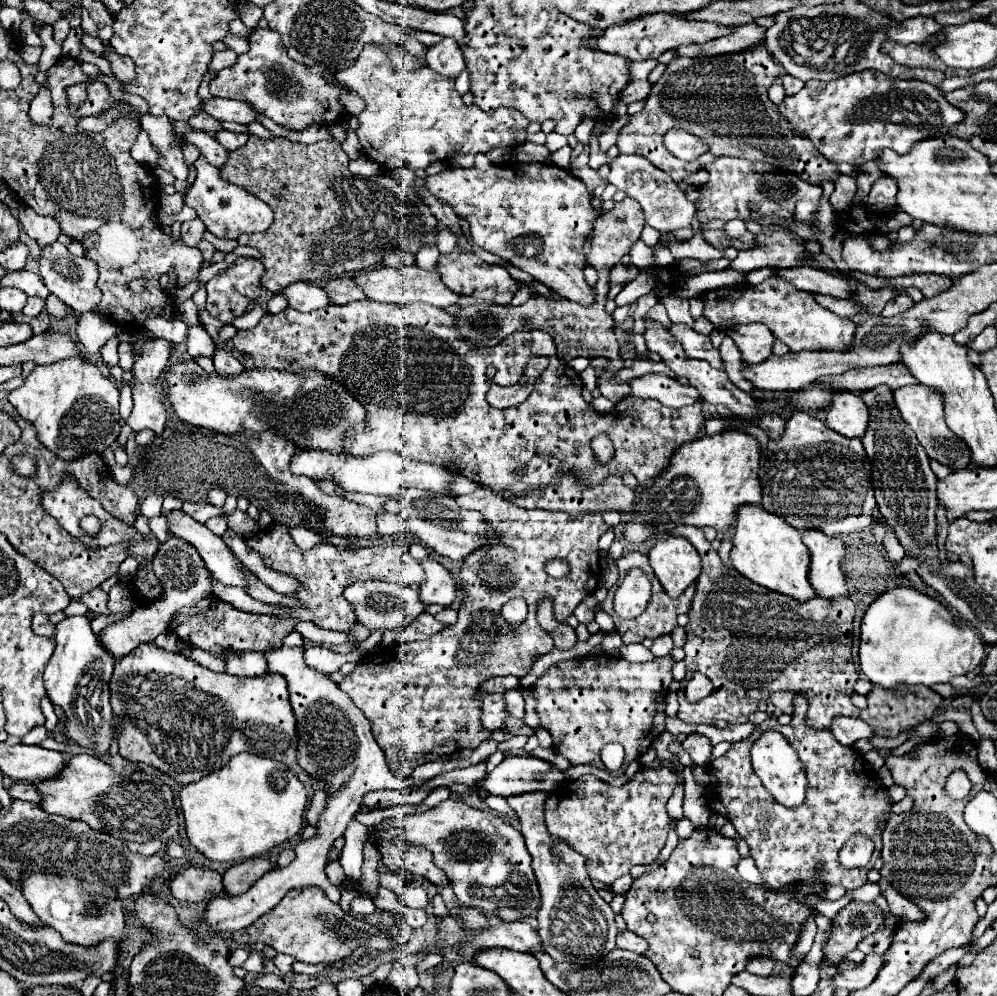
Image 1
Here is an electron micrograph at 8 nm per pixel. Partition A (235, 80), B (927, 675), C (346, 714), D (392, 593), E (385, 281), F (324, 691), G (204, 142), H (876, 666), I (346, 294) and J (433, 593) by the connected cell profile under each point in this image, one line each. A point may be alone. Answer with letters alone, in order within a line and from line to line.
A
B H
C F
D
E
G
I
J

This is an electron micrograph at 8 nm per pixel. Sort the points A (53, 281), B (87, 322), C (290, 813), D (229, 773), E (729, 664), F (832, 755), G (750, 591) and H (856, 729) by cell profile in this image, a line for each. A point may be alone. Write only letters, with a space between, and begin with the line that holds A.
A
B
C D
E G
F
H

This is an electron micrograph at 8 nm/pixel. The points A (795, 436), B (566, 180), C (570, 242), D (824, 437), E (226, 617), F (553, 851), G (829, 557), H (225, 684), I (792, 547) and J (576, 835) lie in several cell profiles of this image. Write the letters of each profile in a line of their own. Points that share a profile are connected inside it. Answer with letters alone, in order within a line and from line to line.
A D
B C
E
F
G
H
I
J

